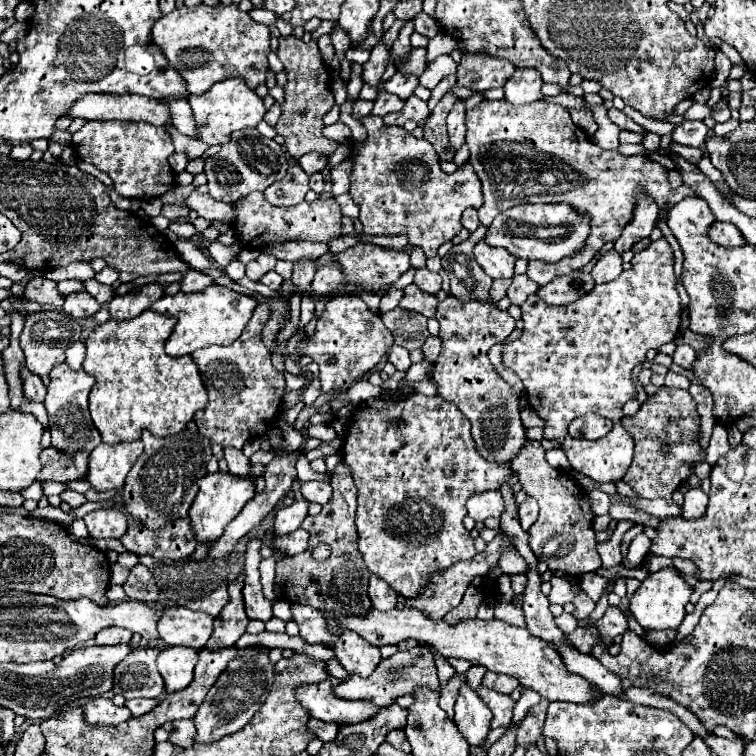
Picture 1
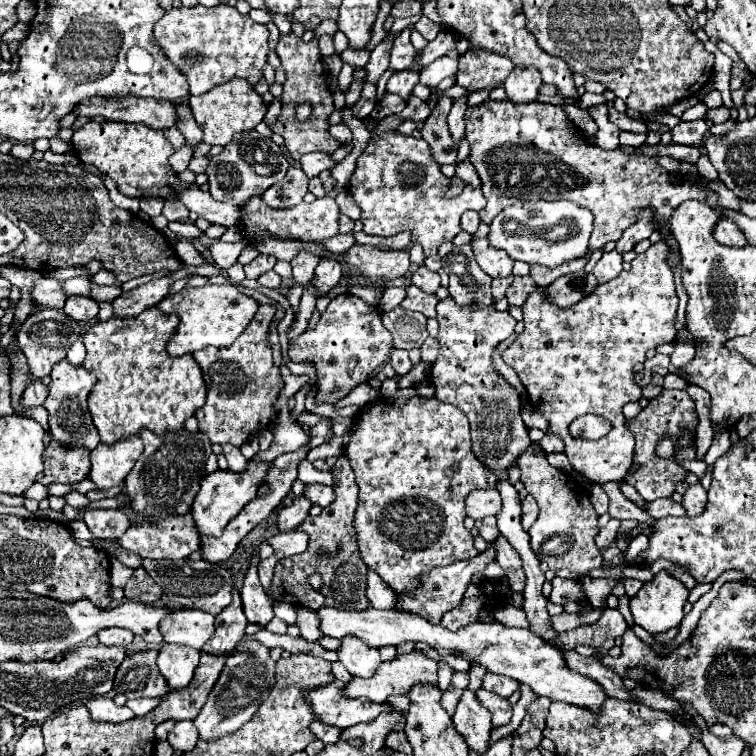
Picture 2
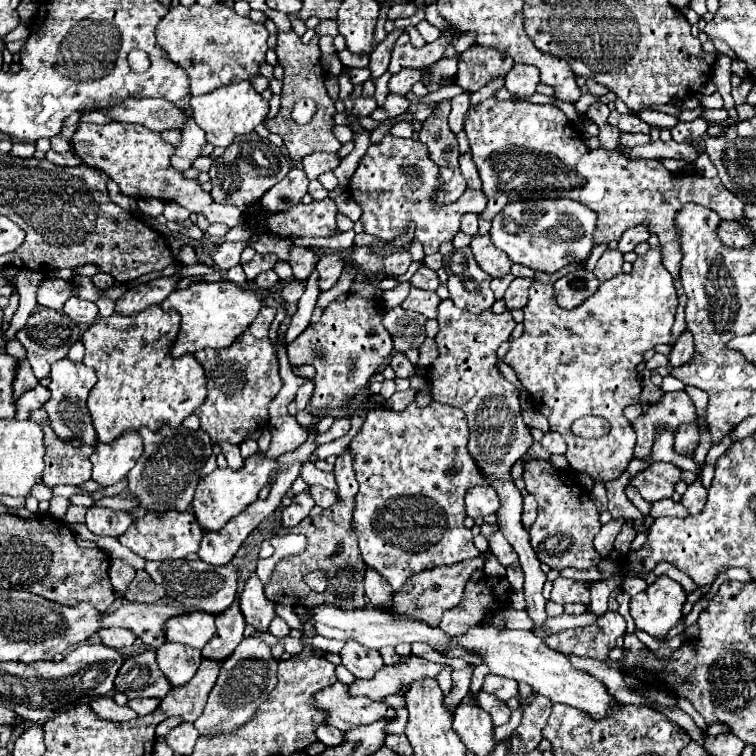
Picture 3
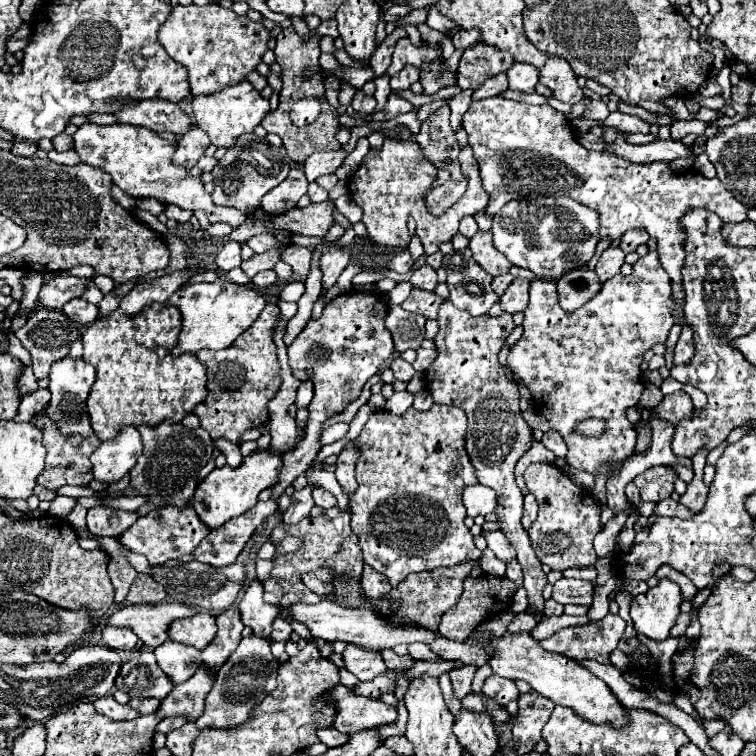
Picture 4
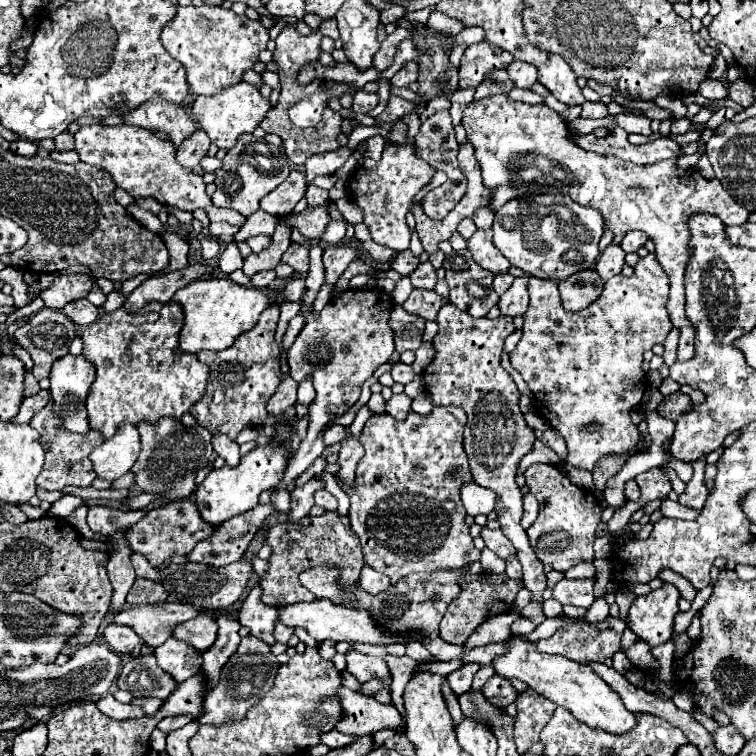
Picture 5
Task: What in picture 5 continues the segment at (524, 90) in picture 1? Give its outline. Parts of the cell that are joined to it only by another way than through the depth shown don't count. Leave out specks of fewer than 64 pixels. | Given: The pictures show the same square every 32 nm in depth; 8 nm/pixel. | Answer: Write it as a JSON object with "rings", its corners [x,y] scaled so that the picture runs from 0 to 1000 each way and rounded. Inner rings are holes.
{"rings":[[[680,79],[672,87],[672,98],[675,98],[675,106],[680,108],[680,116],[701,119],[709,111],[709,106],[712,106],[709,87],[704,87],[698,82],[688,82],[688,79]]]}

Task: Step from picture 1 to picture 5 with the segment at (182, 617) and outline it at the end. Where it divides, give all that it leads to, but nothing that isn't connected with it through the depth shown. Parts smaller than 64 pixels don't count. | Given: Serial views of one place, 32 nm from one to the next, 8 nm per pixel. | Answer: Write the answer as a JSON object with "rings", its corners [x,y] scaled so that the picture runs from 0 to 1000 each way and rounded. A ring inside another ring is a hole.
{"rings":[[[262,812],[257,820],[233,825],[228,844],[233,847],[243,847],[246,852],[257,854],[259,860],[270,862],[270,857],[280,854],[280,847],[286,847],[286,820],[280,815],[272,812]]]}

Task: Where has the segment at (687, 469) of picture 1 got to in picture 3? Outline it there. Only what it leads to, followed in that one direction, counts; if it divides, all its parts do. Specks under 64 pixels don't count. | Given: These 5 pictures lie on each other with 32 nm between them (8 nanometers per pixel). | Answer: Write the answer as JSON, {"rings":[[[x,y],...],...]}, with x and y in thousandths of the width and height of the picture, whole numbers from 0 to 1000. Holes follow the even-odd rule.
{"rings":[[[881,519],[870,532],[860,534],[852,548],[847,548],[836,558],[836,569],[841,571],[841,595],[839,603],[844,608],[854,608],[862,601],[868,571],[886,569],[889,574],[897,571],[902,561],[921,558],[921,540],[913,524],[902,519]],[[860,611],[857,619],[833,632],[833,640],[844,646],[852,661],[886,659],[892,653],[892,640],[902,635],[902,622],[884,611]]]}

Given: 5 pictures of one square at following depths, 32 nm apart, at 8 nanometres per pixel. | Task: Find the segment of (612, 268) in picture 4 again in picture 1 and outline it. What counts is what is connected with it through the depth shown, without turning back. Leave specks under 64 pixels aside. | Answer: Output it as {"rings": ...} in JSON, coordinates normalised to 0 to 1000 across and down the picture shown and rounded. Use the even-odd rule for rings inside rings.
{"rings":[[[807,331],[802,333],[791,347],[788,352],[783,354],[783,368],[786,368],[786,376],[799,376],[799,373],[807,373],[807,370],[815,370],[820,362],[823,362],[823,341],[815,331]]]}

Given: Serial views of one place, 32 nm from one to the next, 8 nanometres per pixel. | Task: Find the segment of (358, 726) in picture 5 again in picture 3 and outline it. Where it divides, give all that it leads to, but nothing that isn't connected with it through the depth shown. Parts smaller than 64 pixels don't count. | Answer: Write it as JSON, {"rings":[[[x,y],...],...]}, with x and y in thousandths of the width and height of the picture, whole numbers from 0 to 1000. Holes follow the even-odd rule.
{"rings":[[[444,902],[421,918],[415,918],[418,937],[431,944],[431,955],[452,968],[476,958],[492,958],[503,950],[521,950],[524,939],[508,929],[495,929],[487,923],[460,921],[460,910]]]}

